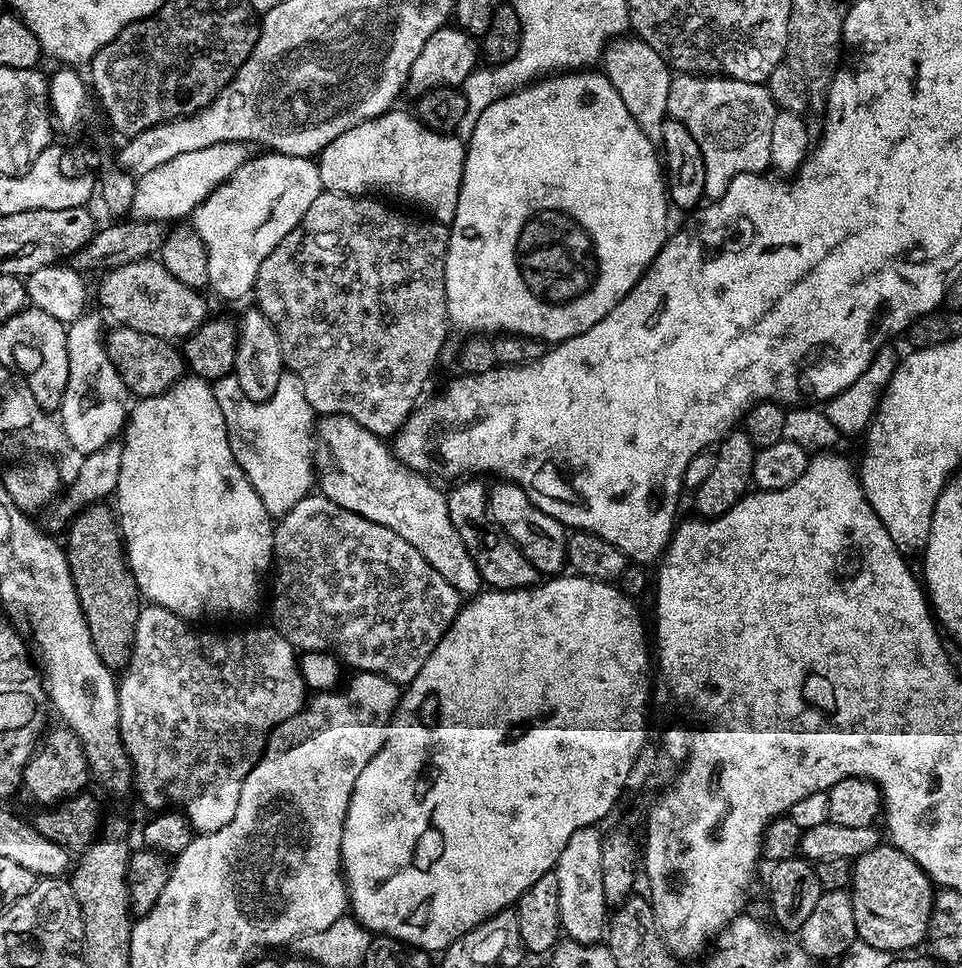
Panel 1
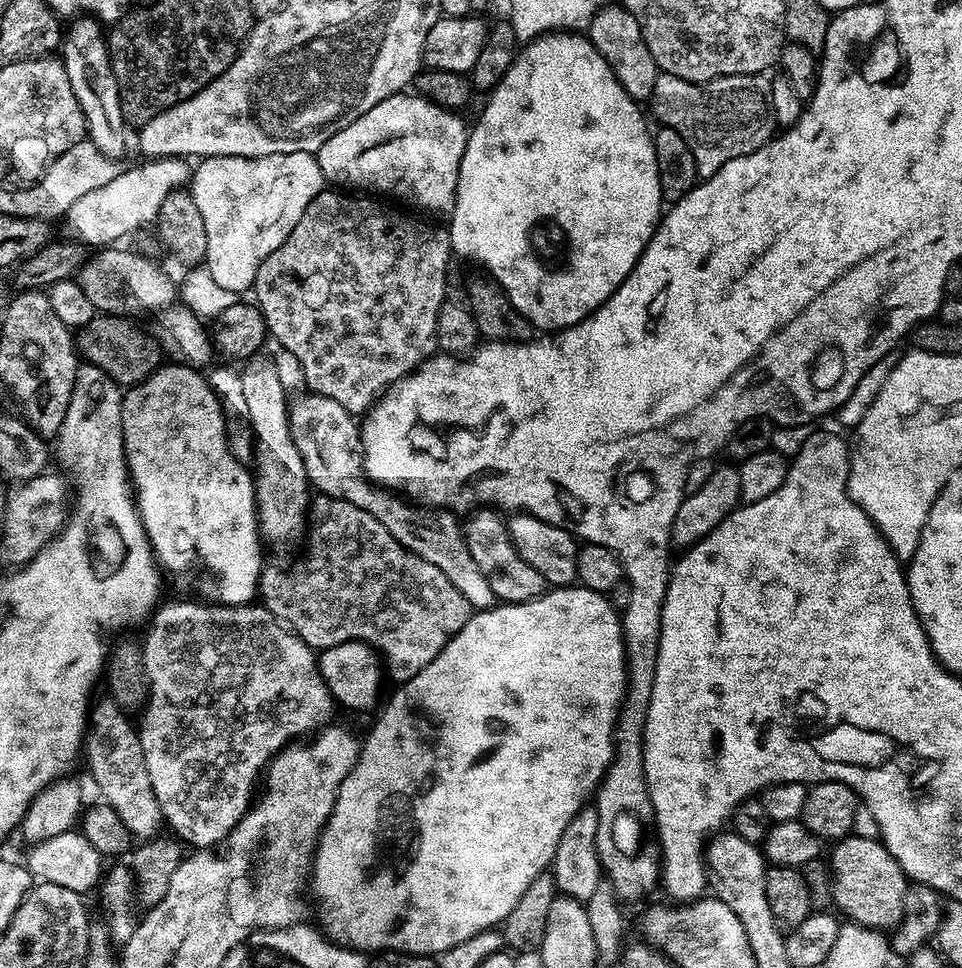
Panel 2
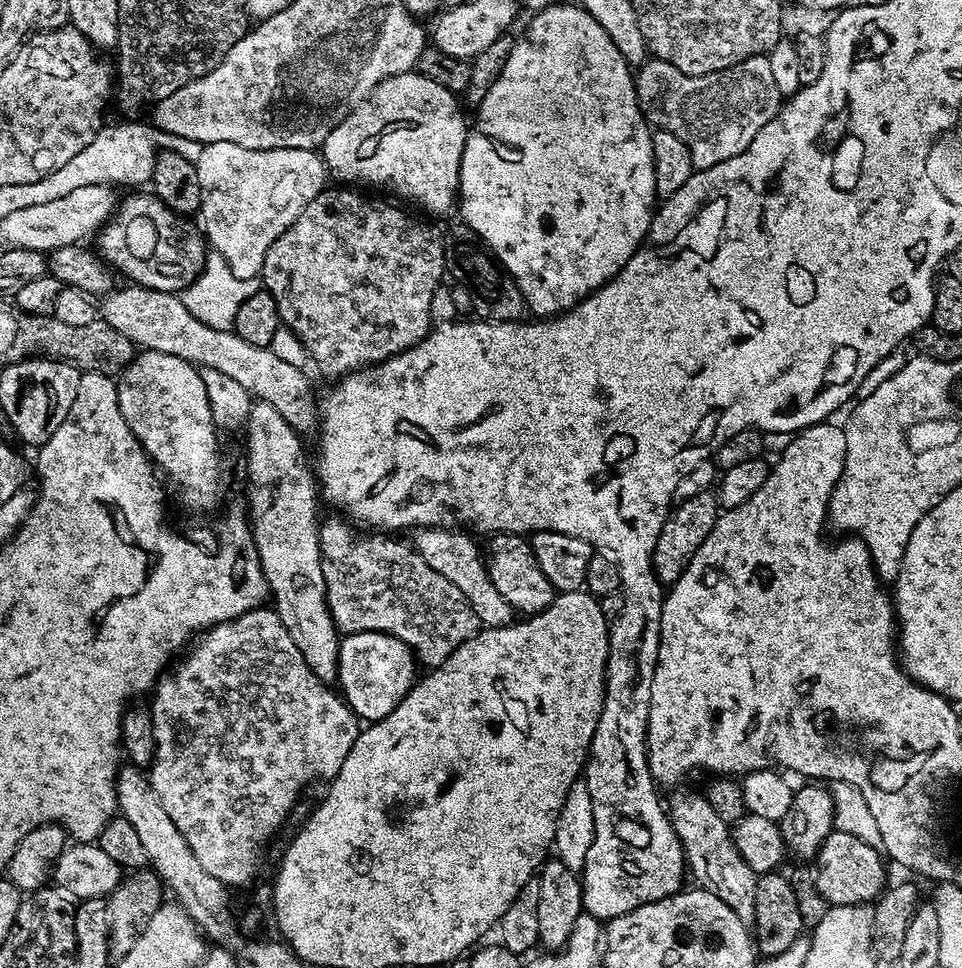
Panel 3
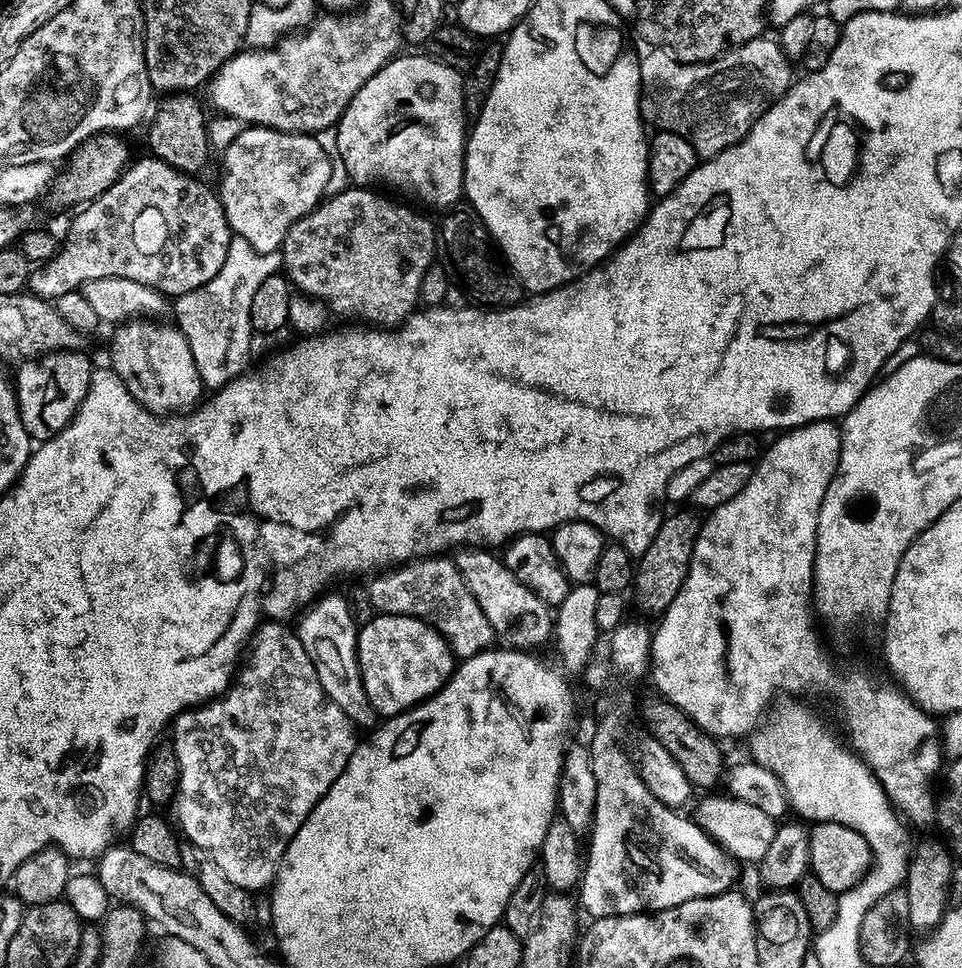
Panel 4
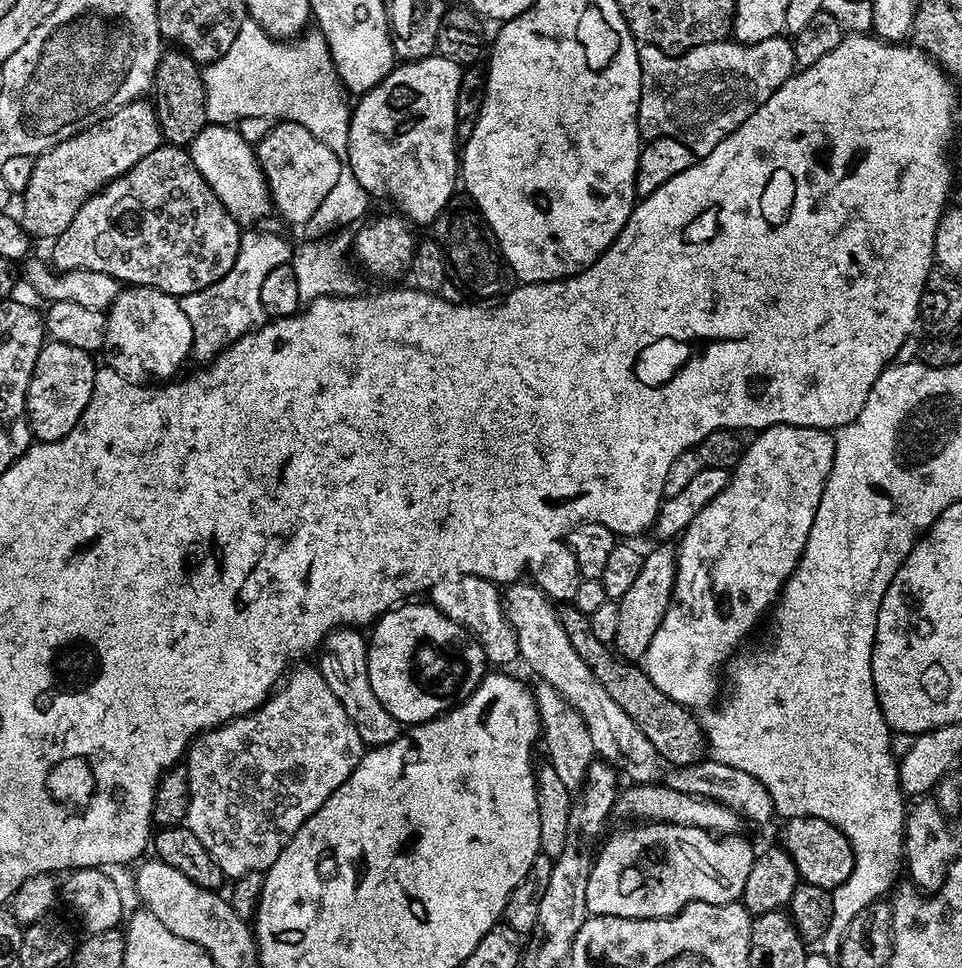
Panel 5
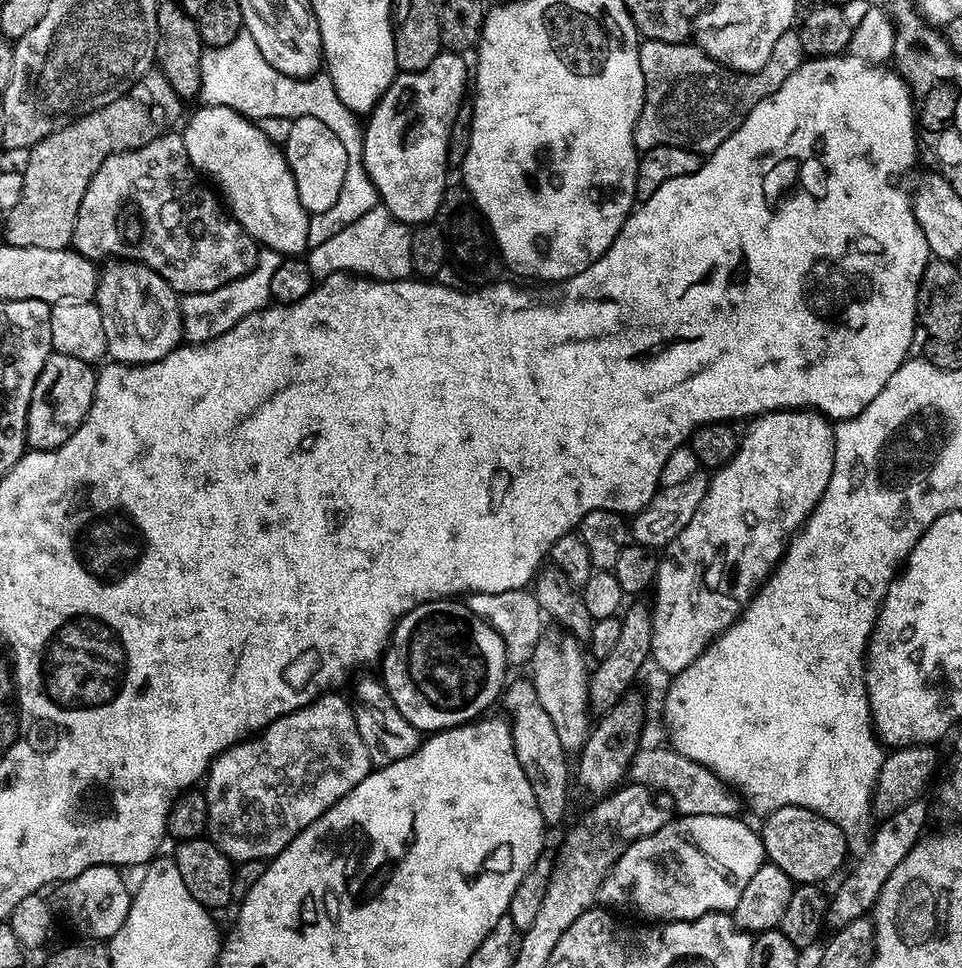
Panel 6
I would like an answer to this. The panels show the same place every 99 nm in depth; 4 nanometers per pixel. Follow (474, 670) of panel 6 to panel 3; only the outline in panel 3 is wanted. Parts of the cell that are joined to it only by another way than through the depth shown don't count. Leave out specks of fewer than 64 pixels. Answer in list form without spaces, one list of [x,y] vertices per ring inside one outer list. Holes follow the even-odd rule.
[[[350,632],[340,643],[336,675],[345,703],[361,721],[375,722],[386,718],[418,679],[418,661],[406,642],[385,632]]]

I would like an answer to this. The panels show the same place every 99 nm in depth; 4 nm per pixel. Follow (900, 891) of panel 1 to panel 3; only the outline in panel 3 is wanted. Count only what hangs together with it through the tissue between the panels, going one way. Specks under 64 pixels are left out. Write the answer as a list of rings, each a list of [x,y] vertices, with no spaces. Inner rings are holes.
[[[833,830],[826,842],[822,842],[814,861],[816,881],[818,890],[822,890],[822,898],[826,898],[832,906],[871,905],[886,888],[883,859],[885,860],[885,857],[880,848],[862,842],[862,838],[854,838],[854,834]]]

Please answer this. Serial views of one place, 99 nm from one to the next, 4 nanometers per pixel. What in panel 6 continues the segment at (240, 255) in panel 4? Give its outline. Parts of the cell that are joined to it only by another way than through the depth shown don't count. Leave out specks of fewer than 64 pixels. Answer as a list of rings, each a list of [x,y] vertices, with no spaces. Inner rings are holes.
[[[261,251],[256,257],[256,269],[240,280],[230,282],[226,286],[218,286],[218,290],[187,293],[180,302],[180,317],[184,327],[183,339],[190,344],[205,344],[226,334],[226,330],[242,322],[242,318],[269,307],[272,300],[270,281],[274,278],[274,270],[278,270],[281,259],[278,252]]]

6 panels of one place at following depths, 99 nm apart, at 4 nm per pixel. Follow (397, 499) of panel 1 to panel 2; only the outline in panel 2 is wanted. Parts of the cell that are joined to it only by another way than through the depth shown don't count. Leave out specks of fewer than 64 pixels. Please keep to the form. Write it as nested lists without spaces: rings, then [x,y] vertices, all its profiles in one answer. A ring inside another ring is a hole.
[[[316,392],[300,395],[304,396],[297,400],[295,397],[288,405],[288,425],[294,446],[298,446],[298,454],[302,454],[309,485],[321,496],[350,502],[350,506],[358,506],[358,510],[366,510],[366,514],[378,518],[399,544],[438,566],[473,609],[493,607],[497,603],[496,595],[490,590],[490,582],[486,582],[486,574],[478,570],[470,550],[466,550],[461,521],[447,510],[417,506],[403,495],[372,483],[364,471],[357,417],[348,412],[346,406],[334,402],[334,398],[319,396]]]

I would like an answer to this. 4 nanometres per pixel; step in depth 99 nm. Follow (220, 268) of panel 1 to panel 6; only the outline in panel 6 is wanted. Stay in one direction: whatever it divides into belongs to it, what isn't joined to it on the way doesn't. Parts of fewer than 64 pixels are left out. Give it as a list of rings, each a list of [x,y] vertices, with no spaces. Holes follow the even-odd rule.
[[[298,116],[291,121],[292,129],[288,132],[288,141],[283,141],[284,157],[288,160],[290,170],[294,174],[294,182],[298,186],[298,198],[310,214],[319,214],[330,210],[338,196],[342,194],[342,186],[348,173],[348,151],[346,146],[326,126],[326,122],[318,122],[313,116]]]

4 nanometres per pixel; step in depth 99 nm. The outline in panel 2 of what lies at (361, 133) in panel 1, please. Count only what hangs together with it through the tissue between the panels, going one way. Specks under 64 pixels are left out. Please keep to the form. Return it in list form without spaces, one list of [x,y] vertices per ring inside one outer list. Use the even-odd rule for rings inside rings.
[[[397,94],[386,98],[382,102],[378,102],[378,106],[373,106],[371,110],[366,110],[366,114],[362,114],[362,118],[350,122],[350,126],[338,130],[338,134],[334,134],[330,137],[330,139],[321,146],[319,152],[315,153],[316,161],[322,170],[325,181],[327,181],[329,185],[347,186],[349,189],[363,190],[368,194],[380,194],[376,192],[385,192],[386,195],[393,196],[394,199],[401,200],[404,204],[413,204],[414,207],[421,208],[424,212],[444,212],[444,214],[450,214],[456,209],[458,174],[460,173],[462,154],[466,150],[469,129],[466,127],[466,124],[464,128],[463,122],[456,117],[459,115],[457,115],[455,111],[444,108],[441,104],[436,104],[434,101],[428,100],[425,96],[419,94],[408,95],[409,94]]]

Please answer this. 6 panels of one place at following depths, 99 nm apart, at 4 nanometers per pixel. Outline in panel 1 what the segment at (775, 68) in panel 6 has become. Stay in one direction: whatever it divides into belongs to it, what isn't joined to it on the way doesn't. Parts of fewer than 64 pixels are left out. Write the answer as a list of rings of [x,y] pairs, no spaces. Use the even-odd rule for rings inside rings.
[[[673,75],[668,114],[694,134],[694,142],[698,142],[698,150],[702,150],[702,162],[706,166],[704,195],[709,201],[722,198],[738,174],[769,171],[770,133],[777,111],[764,84],[730,80],[723,76]]]

